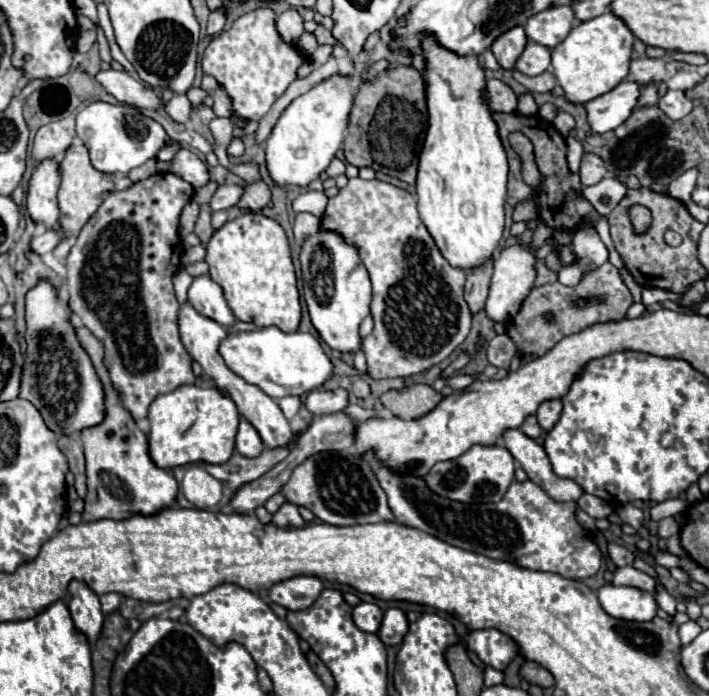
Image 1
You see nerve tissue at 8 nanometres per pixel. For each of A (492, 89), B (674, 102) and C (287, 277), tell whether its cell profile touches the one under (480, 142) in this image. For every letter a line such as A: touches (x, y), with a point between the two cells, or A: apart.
A: touches (484, 100)
B: apart
C: apart

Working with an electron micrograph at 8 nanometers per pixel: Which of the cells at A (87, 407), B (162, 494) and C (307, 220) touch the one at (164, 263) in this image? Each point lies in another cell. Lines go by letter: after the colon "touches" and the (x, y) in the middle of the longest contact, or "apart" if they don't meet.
A: touches (69, 309)
B: touches (108, 370)
C: apart

